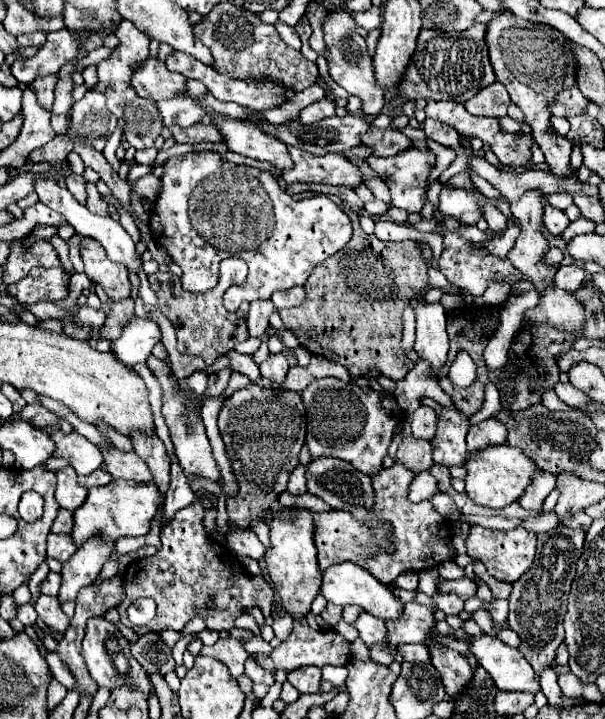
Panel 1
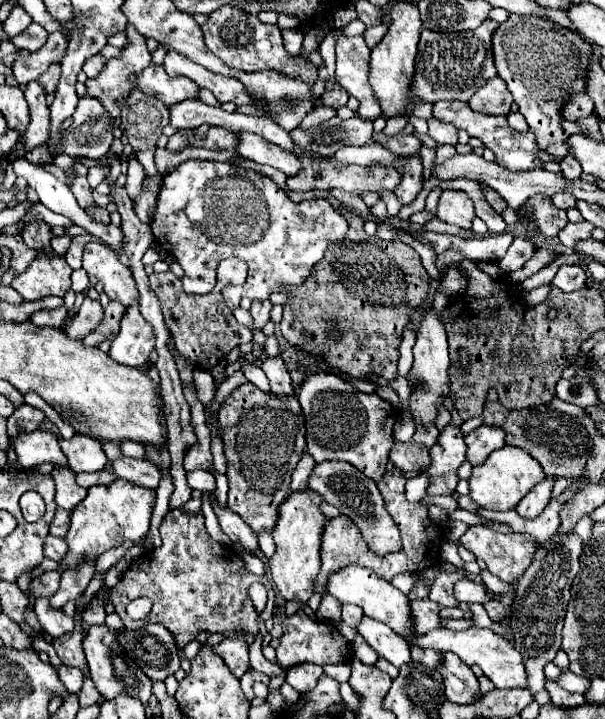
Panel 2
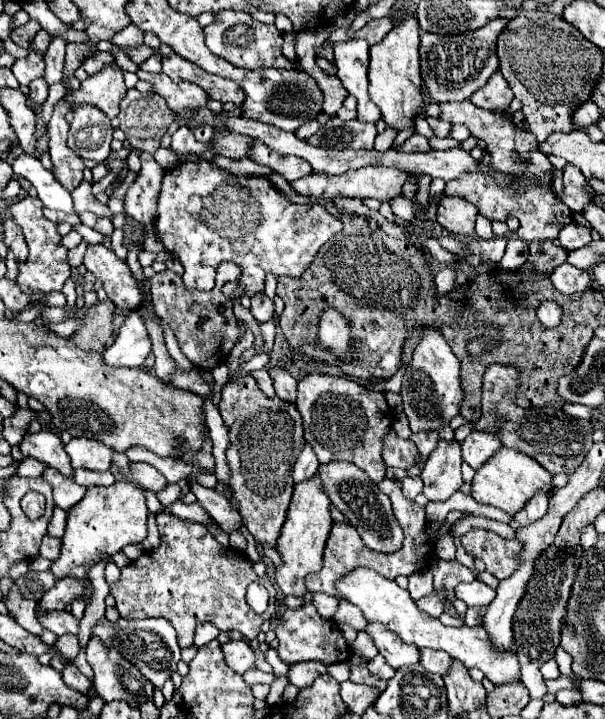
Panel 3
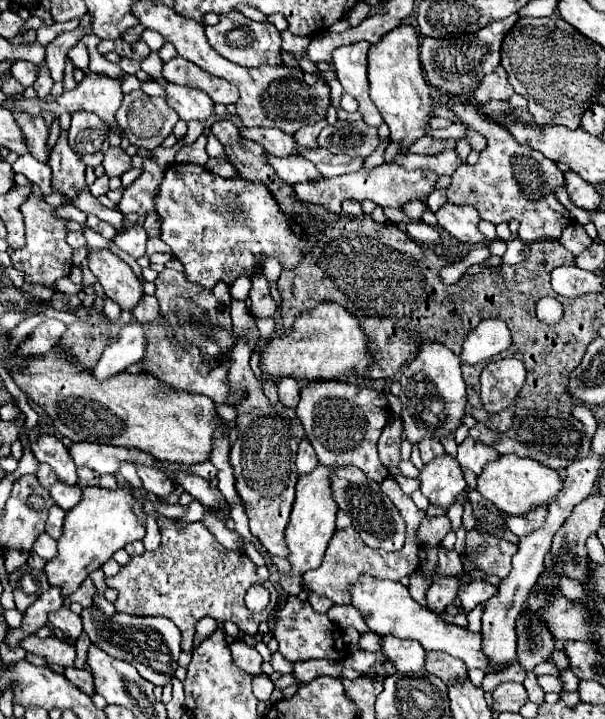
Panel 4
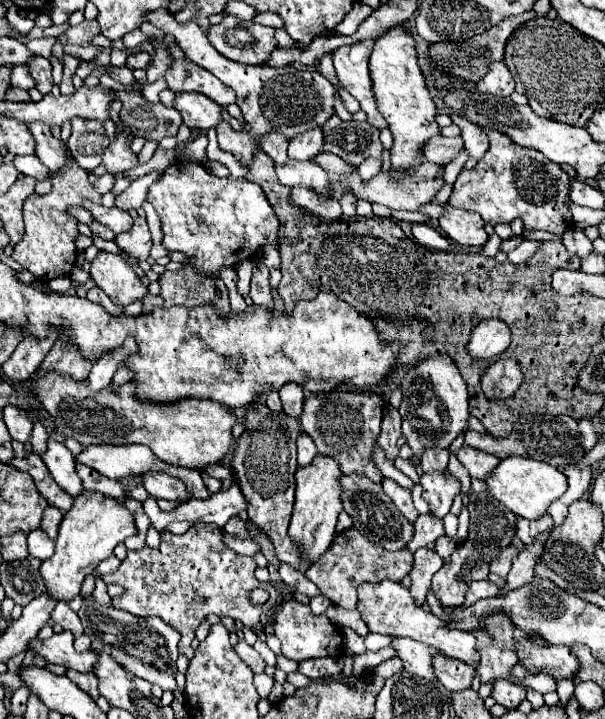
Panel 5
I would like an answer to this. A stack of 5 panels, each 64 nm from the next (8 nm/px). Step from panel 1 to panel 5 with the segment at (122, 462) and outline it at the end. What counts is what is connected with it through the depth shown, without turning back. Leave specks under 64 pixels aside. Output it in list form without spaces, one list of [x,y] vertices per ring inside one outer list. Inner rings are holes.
[[[144,472],[142,476],[142,484],[148,490],[148,494],[152,498],[164,498],[164,500],[190,500],[184,484],[180,484],[180,480],[168,476],[168,474],[160,474],[160,472]]]

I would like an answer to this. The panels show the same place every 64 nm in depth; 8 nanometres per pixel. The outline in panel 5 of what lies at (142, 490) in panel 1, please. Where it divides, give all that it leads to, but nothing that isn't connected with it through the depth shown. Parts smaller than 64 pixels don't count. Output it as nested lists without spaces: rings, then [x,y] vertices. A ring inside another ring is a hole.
[[[82,490],[72,510],[64,514],[64,520],[60,524],[60,534],[56,538],[54,556],[44,560],[40,566],[48,594],[52,594],[54,600],[70,602],[74,596],[80,594],[80,586],[84,578],[92,574],[102,560],[110,558],[120,542],[134,536],[136,532],[138,530],[134,524],[134,516],[118,498],[104,496],[100,492]]]

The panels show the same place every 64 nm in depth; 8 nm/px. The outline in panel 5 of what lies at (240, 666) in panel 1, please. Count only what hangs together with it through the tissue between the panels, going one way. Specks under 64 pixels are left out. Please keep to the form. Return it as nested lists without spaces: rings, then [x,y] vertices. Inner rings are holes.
[[[240,640],[240,642],[234,646],[234,652],[244,660],[244,664],[246,664],[252,672],[264,672],[266,662],[262,660],[262,656],[260,656],[252,646],[248,646],[244,640]]]

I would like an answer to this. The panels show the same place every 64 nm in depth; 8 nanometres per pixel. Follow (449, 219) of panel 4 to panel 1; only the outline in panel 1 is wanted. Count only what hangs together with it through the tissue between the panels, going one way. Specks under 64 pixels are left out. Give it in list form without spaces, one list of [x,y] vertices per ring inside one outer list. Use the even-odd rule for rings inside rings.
[[[446,182],[440,192],[440,214],[454,216],[468,226],[476,224],[482,218],[482,202],[478,194],[478,190],[456,188]]]

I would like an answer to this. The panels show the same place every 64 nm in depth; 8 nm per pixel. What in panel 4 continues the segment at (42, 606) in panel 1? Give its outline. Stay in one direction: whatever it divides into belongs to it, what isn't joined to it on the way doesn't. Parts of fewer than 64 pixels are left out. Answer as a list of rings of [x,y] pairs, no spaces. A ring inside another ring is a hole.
[[[68,606],[52,612],[48,616],[48,624],[52,628],[62,630],[66,636],[72,636],[72,638],[78,638],[82,634],[82,620],[80,620],[80,616],[74,614],[72,610],[68,610]]]

